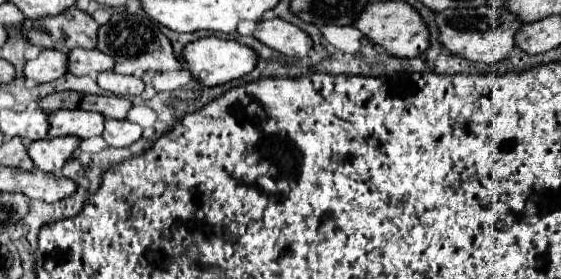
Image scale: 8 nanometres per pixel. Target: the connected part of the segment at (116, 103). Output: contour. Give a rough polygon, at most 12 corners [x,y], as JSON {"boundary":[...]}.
{"boundary":[[85,95],[79,109],[125,119],[131,101],[117,95]]}

